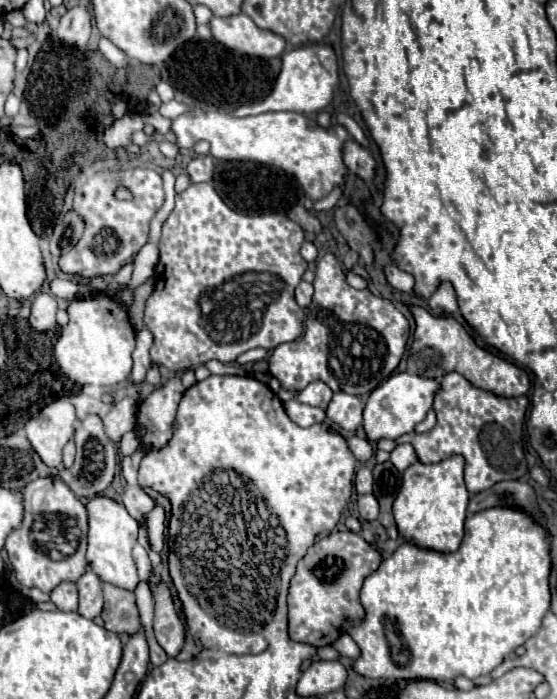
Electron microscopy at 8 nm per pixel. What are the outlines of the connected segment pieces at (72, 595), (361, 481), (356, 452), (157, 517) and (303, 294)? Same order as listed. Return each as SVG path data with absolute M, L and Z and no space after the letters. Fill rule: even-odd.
M60 583L52 593L50 599L54 601L54 605L60 611L76 611L78 609L78 591L76 591L76 583Z
M360 467L356 471L356 491L358 493L372 493L372 471L368 467Z
M350 437L348 439L348 447L352 451L352 455L360 461L360 463L366 463L372 455L374 455L374 449L372 449L372 443L364 437Z
M160 505L154 507L152 513L148 513L146 517L146 527L150 531L150 543L154 547L154 551L162 551L166 545L166 537L164 537L164 509Z
M300 281L300 285L296 287L296 303L298 303L302 309L306 309L306 307L312 303L312 293L314 293L312 285L306 283L306 281Z

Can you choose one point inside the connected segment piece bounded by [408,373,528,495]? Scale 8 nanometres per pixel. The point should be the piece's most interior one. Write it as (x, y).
(484, 427)

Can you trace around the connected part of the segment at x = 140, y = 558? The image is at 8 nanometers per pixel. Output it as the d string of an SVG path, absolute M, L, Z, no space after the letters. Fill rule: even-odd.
M136 543L136 547L132 549L132 557L134 557L134 563L136 563L136 567L138 567L140 579L148 579L148 573L150 573L150 559L148 559L148 553L144 551L144 547Z

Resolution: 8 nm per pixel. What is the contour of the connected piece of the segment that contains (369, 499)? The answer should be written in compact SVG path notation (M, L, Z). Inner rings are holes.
M360 495L358 497L358 509L360 517L366 521L372 521L378 517L378 501L374 495Z

